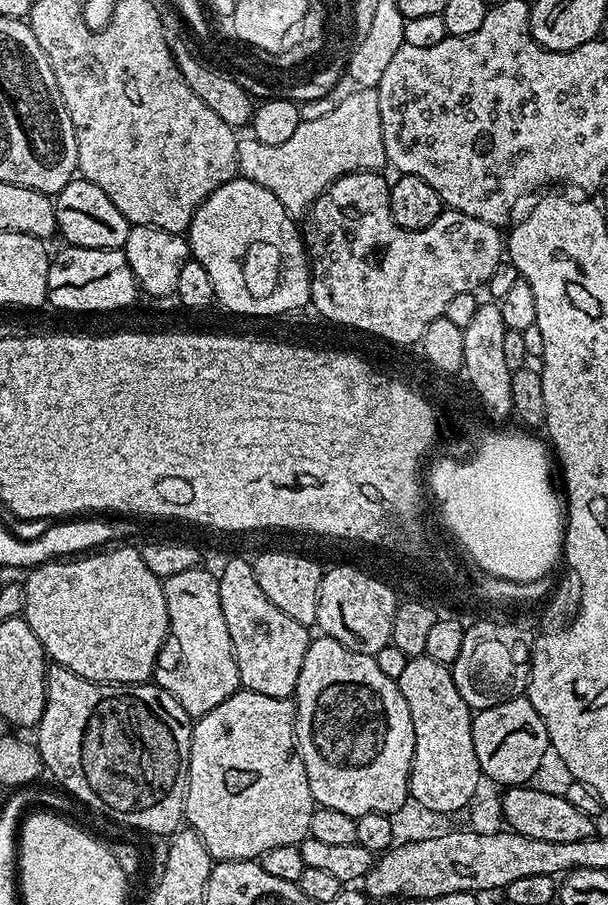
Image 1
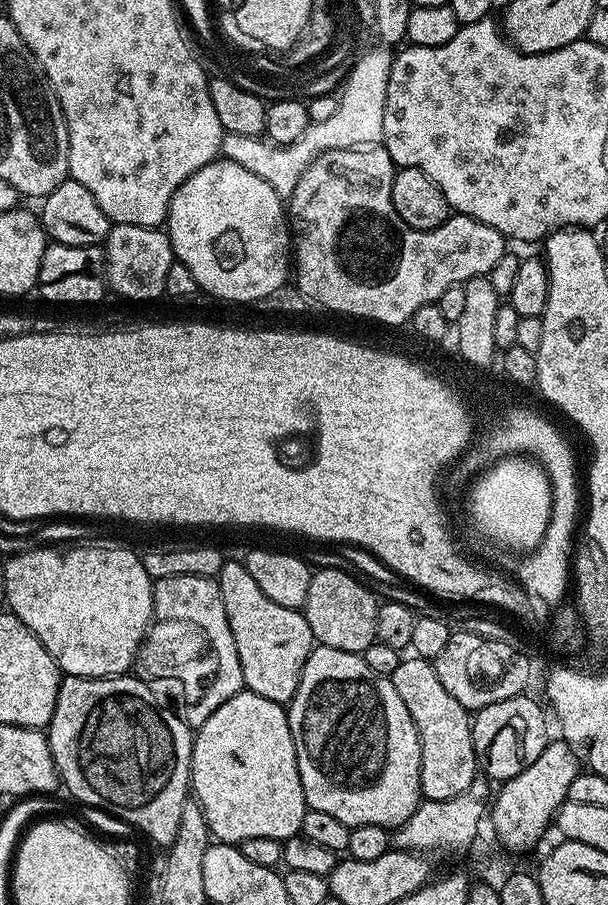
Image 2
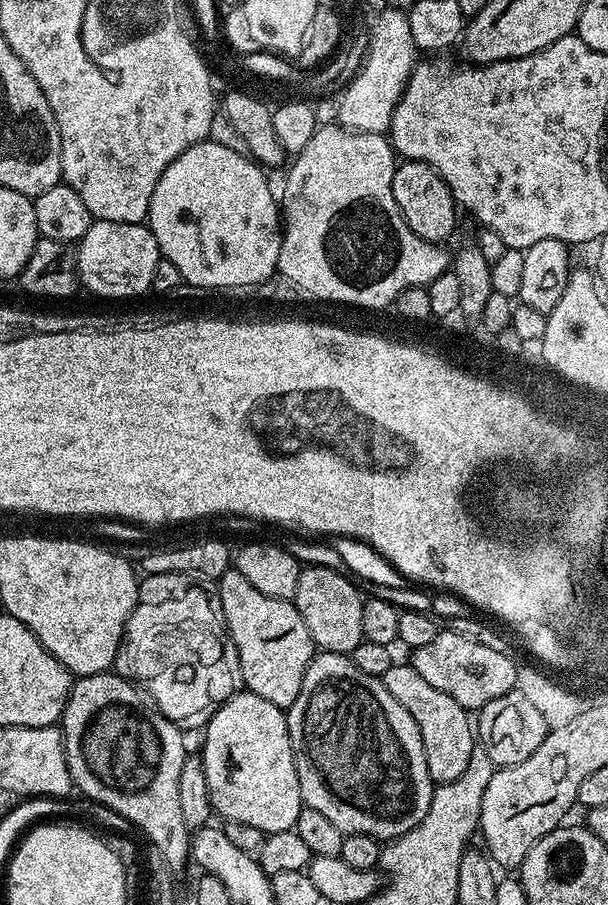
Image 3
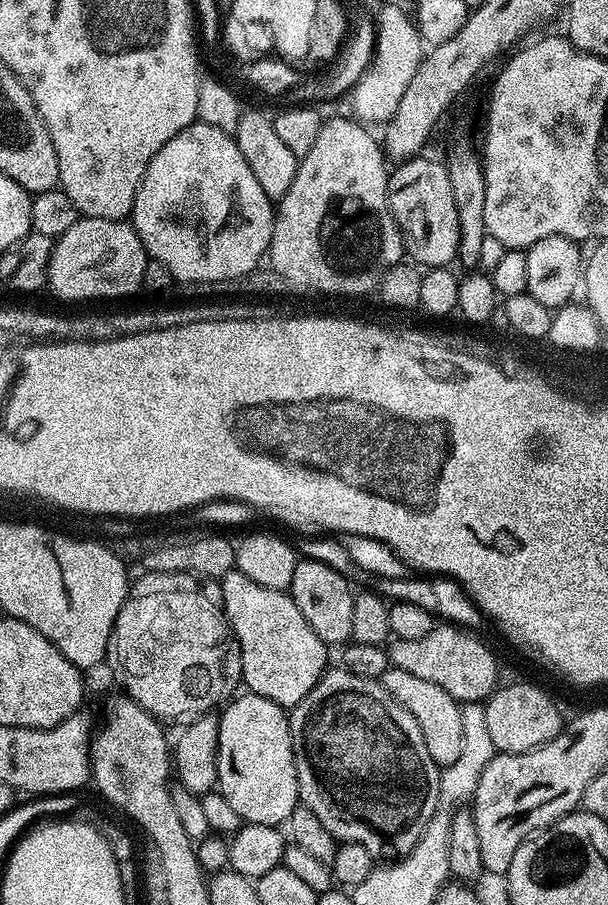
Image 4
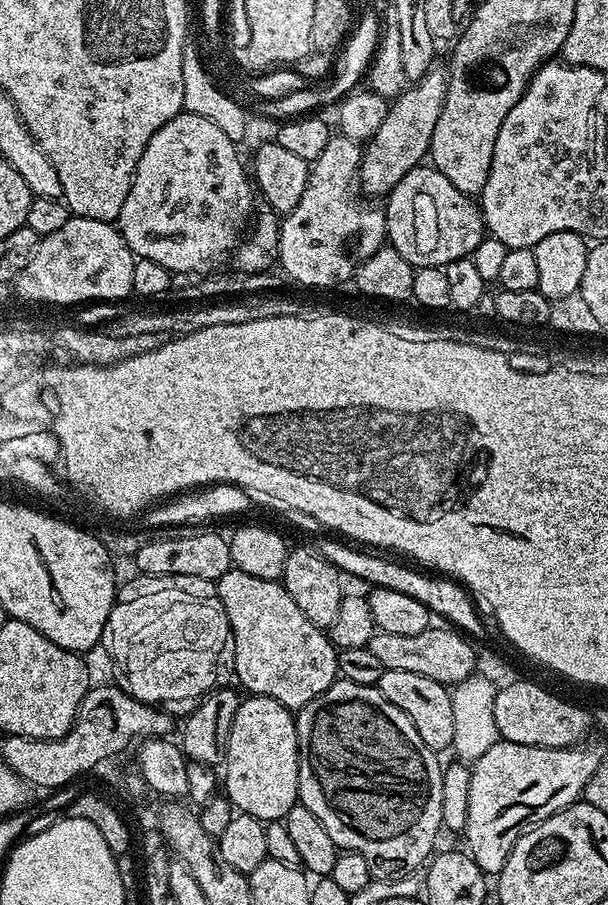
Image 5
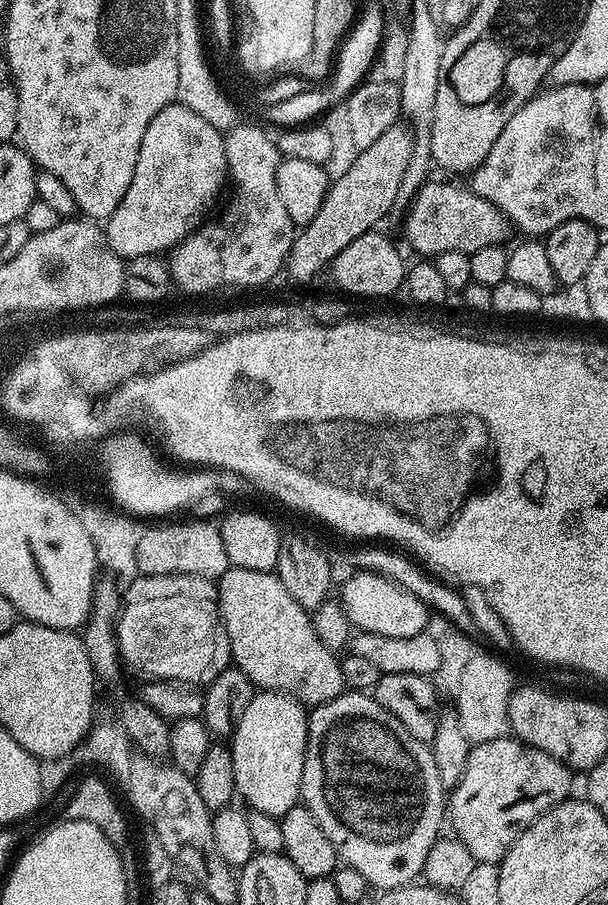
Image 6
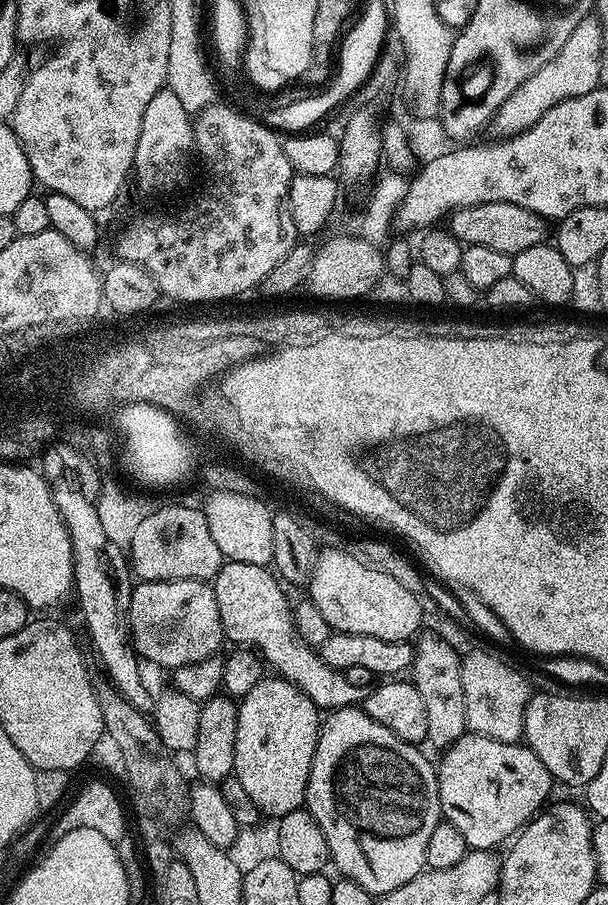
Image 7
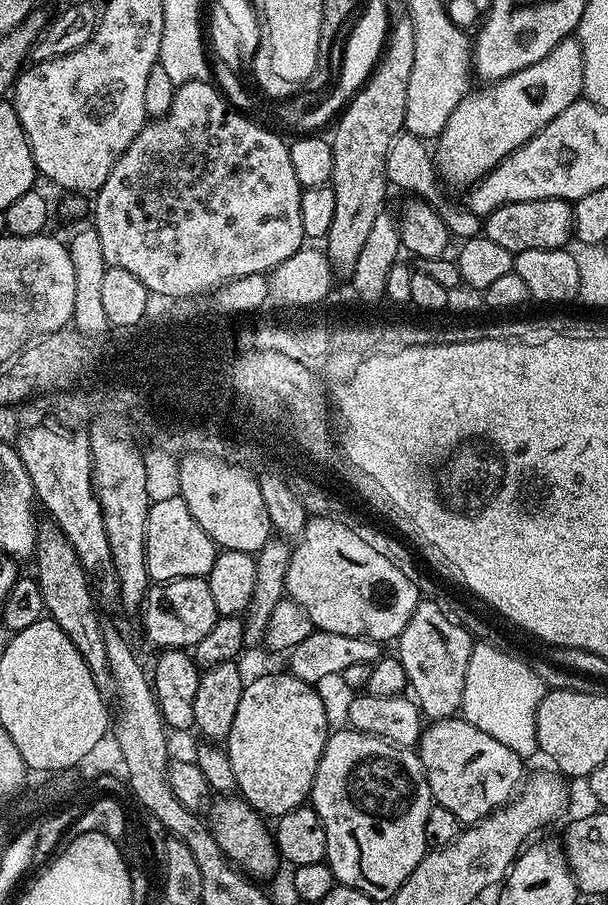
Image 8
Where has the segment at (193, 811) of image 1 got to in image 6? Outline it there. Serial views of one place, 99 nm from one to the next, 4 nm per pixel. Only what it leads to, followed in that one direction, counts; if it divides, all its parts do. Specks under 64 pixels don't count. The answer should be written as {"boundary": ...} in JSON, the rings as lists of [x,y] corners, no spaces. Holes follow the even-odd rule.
{"boundary":[[[257,691],[246,714],[238,722],[238,727],[230,737],[230,747],[234,758],[234,782],[239,799],[245,800],[251,811],[282,817],[301,799],[302,770],[306,758],[308,741],[308,712],[300,701],[288,696],[285,692]]]}

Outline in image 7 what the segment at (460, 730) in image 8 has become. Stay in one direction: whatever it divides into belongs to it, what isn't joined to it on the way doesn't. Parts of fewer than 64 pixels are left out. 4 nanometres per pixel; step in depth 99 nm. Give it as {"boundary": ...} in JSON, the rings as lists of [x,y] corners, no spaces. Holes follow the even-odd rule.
{"boundary":[[[465,732],[449,748],[443,749],[444,756],[438,760],[436,781],[440,791],[440,811],[443,819],[462,833],[469,849],[496,850],[499,844],[511,841],[520,829],[549,803],[554,781],[551,774],[542,766],[538,754],[534,754],[523,743],[507,744],[494,742],[477,732]]]}

